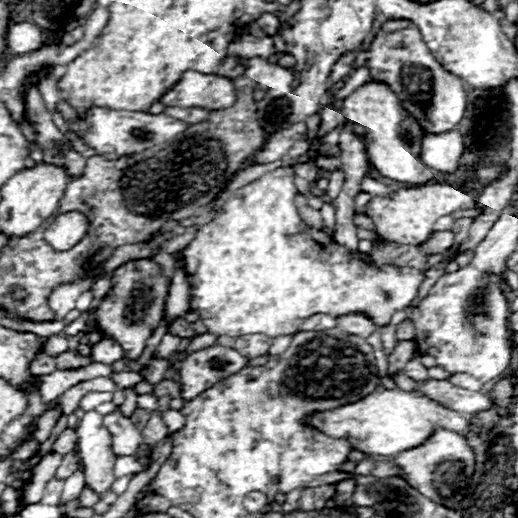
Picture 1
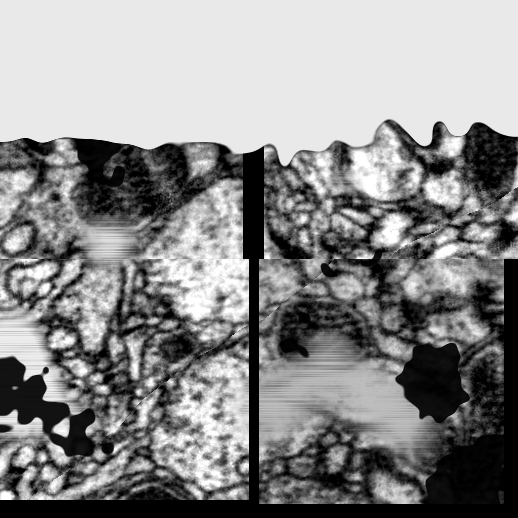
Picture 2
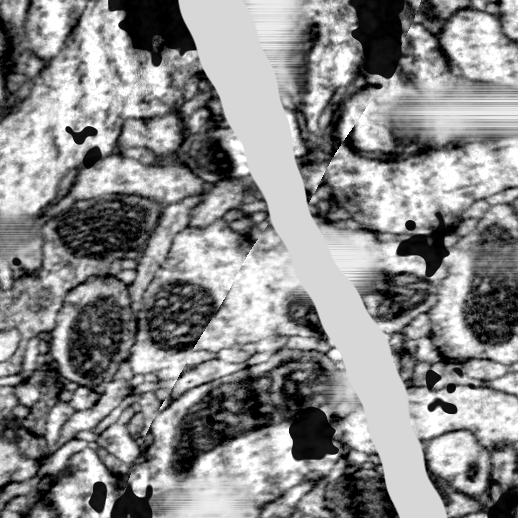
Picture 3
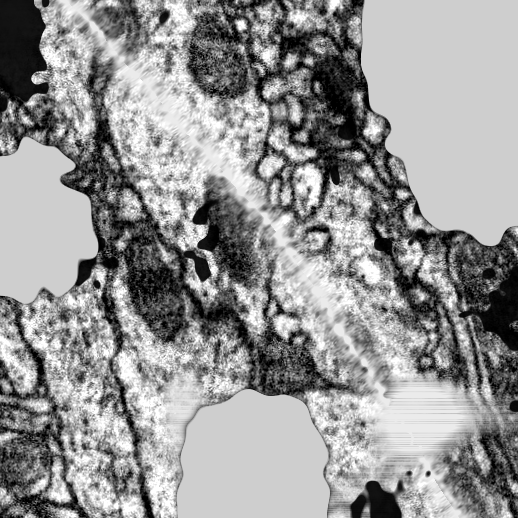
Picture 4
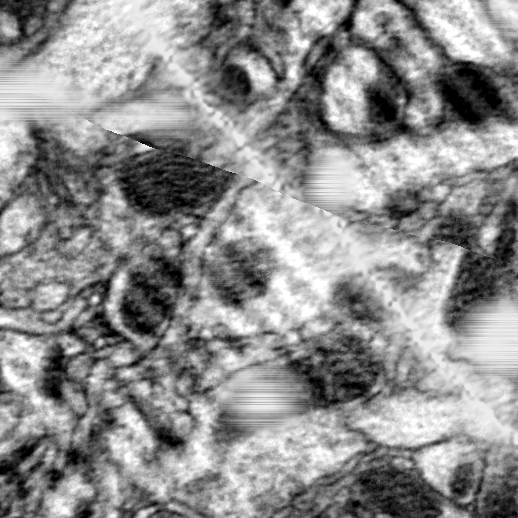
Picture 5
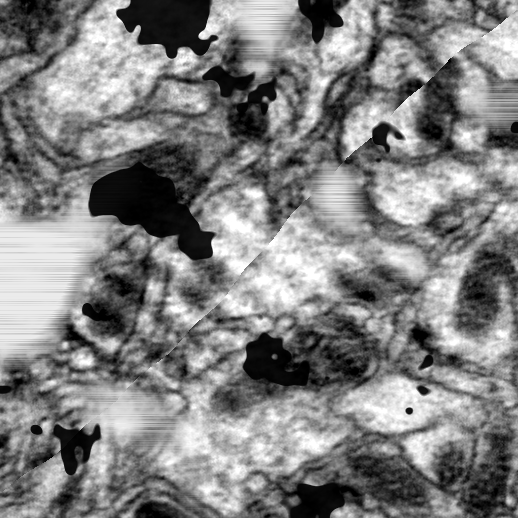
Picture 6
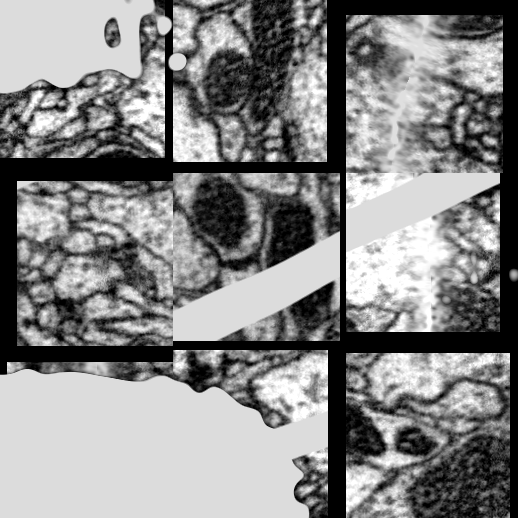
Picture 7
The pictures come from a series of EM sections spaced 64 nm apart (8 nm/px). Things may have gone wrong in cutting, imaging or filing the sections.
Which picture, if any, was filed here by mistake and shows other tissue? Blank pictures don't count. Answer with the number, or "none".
4

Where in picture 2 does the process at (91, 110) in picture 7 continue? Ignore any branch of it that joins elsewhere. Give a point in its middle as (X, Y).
(141, 464)

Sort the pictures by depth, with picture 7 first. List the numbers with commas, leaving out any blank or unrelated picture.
7, 2, 1, 6, 5, 3

